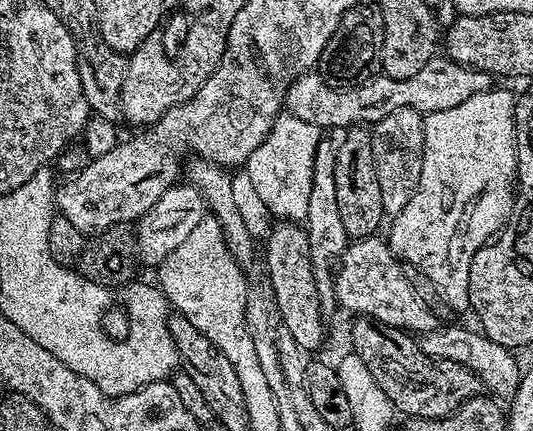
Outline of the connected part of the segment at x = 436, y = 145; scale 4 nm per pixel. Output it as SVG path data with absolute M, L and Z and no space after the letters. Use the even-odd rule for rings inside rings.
M490 96L489 106L486 109L469 109L473 107L462 107L459 109L448 109L447 111L435 111L424 114L425 118L425 150L423 151L423 175L419 179L419 187L415 195L411 195L411 203L403 207L398 217L392 218L393 226L389 229L387 244L398 258L404 259L410 266L418 265L421 273L429 281L434 281L441 288L445 301L453 309L469 309L469 272L471 271L471 259L475 259L475 251L479 251L484 245L496 238L497 234L505 227L509 219L509 212L513 210L513 199L515 196L515 182L517 180L517 128L513 122L514 102L500 101L499 98Z

